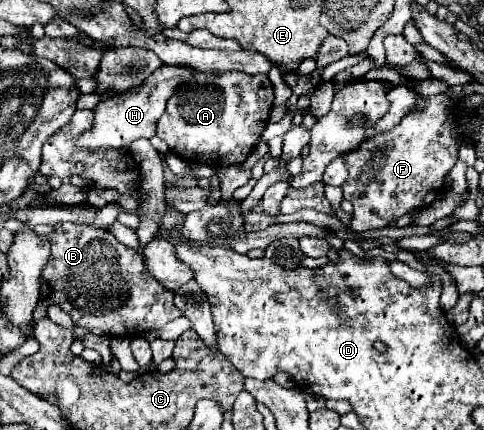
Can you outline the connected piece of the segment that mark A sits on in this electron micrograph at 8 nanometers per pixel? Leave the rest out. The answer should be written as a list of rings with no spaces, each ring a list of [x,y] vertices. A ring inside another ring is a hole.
[[[240,71],[218,75],[200,73],[190,83],[182,83],[168,99],[166,111],[158,119],[158,137],[168,143],[172,153],[196,163],[242,163],[260,139],[272,105],[274,91],[266,75],[246,75]]]

